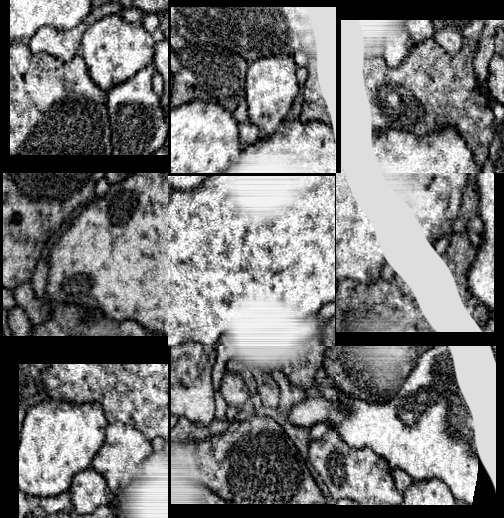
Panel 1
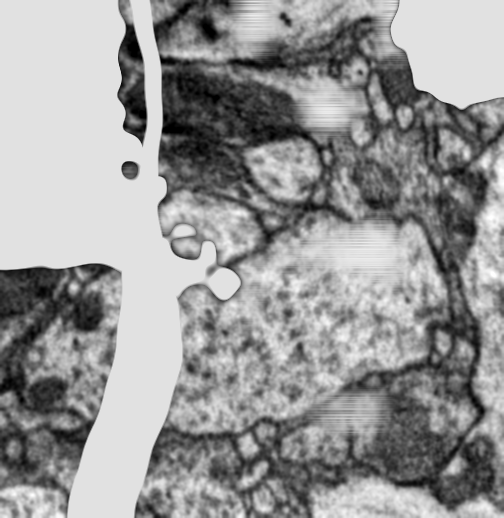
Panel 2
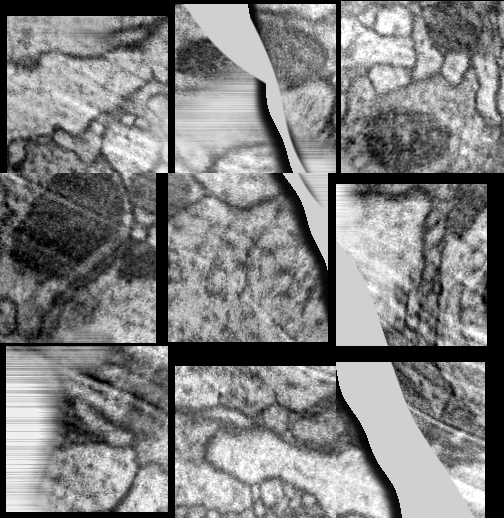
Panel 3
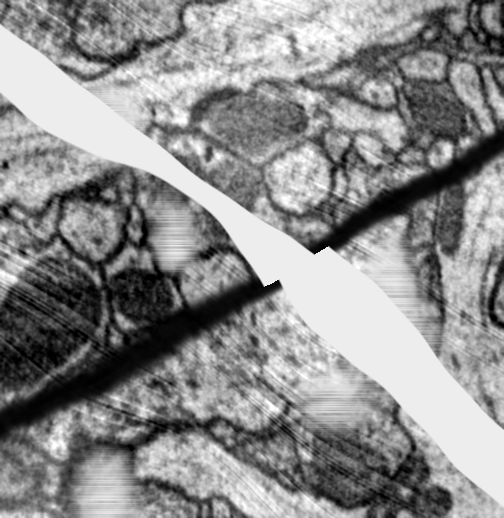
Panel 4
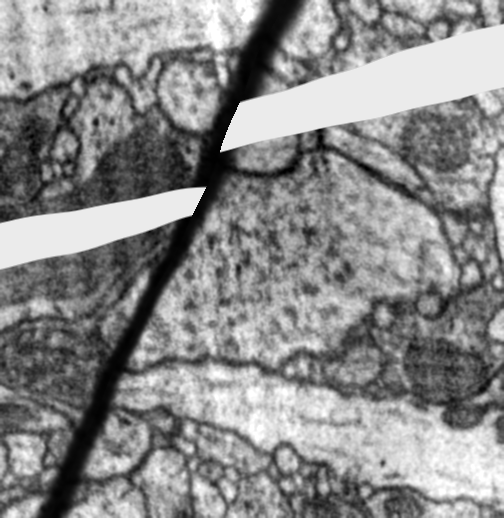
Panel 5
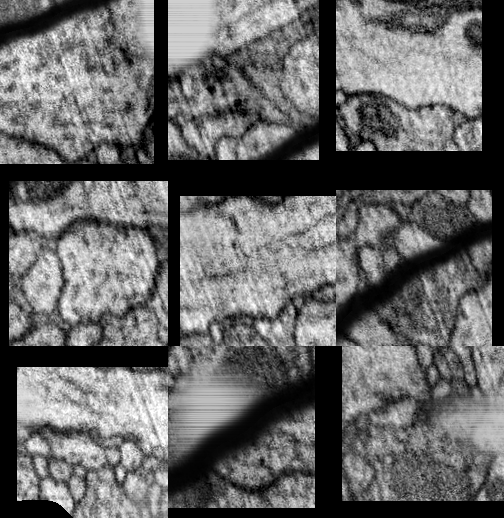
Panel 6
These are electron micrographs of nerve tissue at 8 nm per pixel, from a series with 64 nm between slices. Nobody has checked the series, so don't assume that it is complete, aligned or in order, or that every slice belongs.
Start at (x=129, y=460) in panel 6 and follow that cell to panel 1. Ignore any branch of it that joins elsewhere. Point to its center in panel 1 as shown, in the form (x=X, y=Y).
(x=235, y=391)

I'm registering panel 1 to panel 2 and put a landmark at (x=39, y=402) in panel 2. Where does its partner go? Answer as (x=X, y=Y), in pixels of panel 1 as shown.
(x=57, y=296)

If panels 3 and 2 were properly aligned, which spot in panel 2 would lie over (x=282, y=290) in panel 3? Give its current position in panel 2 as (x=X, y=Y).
(x=279, y=335)

